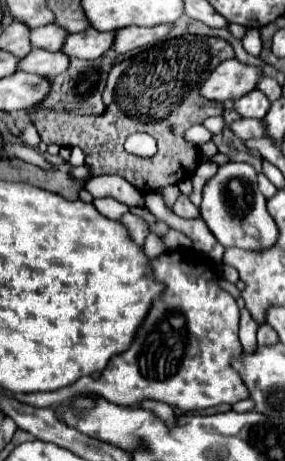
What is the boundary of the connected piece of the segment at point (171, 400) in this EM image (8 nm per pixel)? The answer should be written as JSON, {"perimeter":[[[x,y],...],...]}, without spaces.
{"perimeter":[[[171,251],[155,257],[155,279],[165,283],[167,289],[161,299],[155,299],[129,351],[109,363],[99,379],[81,377],[55,393],[21,393],[13,397],[35,407],[55,407],[81,393],[97,393],[111,403],[127,407],[135,407],[143,399],[155,399],[183,413],[249,399],[249,389],[231,365],[231,359],[243,353],[237,335],[241,313],[237,301],[221,289],[218,272],[207,271],[205,266],[203,259],[193,253]]]}

